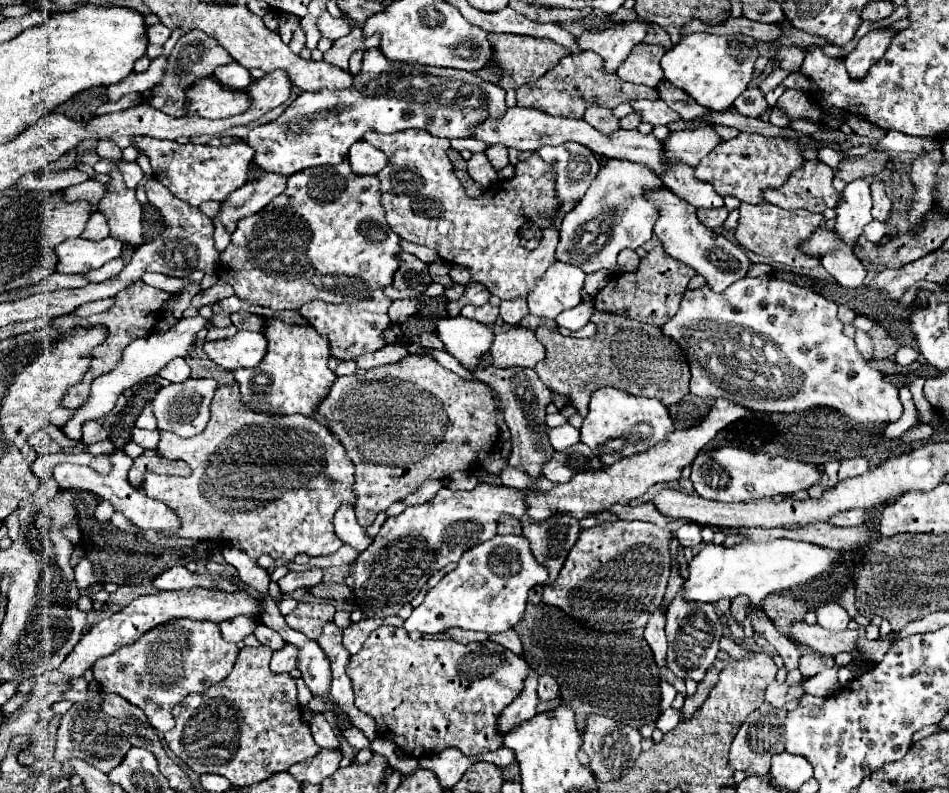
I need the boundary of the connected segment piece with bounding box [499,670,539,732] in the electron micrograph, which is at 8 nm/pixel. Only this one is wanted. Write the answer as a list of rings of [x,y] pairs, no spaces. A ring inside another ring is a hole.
[[[531,670],[527,674],[527,680],[523,682],[523,692],[513,700],[513,704],[509,704],[503,712],[501,712],[501,720],[499,720],[499,730],[501,732],[509,732],[515,724],[529,720],[537,714],[537,704],[539,704],[539,696],[535,692],[537,688],[537,672]]]

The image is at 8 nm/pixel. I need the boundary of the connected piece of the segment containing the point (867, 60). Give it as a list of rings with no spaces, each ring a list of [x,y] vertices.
[[[873,30],[867,36],[863,36],[855,50],[843,58],[849,76],[855,80],[863,80],[869,68],[883,58],[893,34],[895,34],[893,30]]]

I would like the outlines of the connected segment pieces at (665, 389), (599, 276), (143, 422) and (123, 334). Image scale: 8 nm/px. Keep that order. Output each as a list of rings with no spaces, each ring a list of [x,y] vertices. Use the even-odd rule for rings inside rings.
[[[595,312],[593,320],[597,322],[597,334],[587,340],[561,336],[557,328],[549,326],[535,330],[537,340],[545,346],[545,358],[535,366],[535,372],[549,388],[569,396],[581,418],[587,414],[589,396],[601,386],[613,386],[635,396],[657,398],[663,406],[671,406],[689,394],[691,374],[687,360],[679,352],[679,346],[663,336],[657,326],[603,312]]]
[[[597,270],[593,274],[587,274],[585,278],[585,288],[583,288],[583,300],[593,300],[593,296],[607,284],[609,280],[609,270]]]
[[[149,400],[149,402],[145,404],[145,408],[139,412],[135,426],[137,426],[137,428],[145,428],[145,430],[157,430],[155,416],[153,416],[153,408],[151,408],[151,400]]]
[[[137,280],[133,286],[129,286],[129,288],[125,288],[123,292],[119,292],[119,294],[117,294],[117,302],[115,302],[107,312],[103,312],[103,314],[93,314],[93,316],[89,316],[89,318],[77,318],[77,316],[73,316],[73,314],[67,314],[67,316],[59,316],[59,318],[53,320],[51,326],[57,328],[57,330],[71,330],[71,328],[75,328],[75,326],[91,326],[91,324],[105,324],[105,326],[109,328],[107,340],[105,340],[101,346],[97,346],[97,348],[93,350],[91,368],[89,368],[89,372],[85,374],[83,382],[67,390],[67,394],[65,394],[61,406],[79,408],[79,404],[83,404],[83,400],[87,400],[89,384],[91,384],[97,376],[101,376],[103,372],[111,372],[111,368],[115,368],[115,364],[119,364],[123,348],[125,348],[131,340],[143,338],[143,336],[147,336],[147,334],[153,332],[153,324],[155,324],[155,320],[161,316],[161,312],[159,312],[159,310],[161,310],[161,302],[167,300],[167,298],[169,298],[167,292],[157,290],[157,288],[153,288],[153,286],[147,286],[143,280]]]

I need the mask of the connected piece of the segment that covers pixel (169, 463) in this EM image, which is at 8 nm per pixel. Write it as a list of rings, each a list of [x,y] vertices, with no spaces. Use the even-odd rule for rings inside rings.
[[[145,450],[139,458],[133,460],[133,466],[129,470],[129,482],[133,486],[139,486],[143,482],[145,472],[159,472],[159,474],[173,474],[173,476],[189,476],[191,468],[183,460],[167,460],[159,456],[155,450]]]

